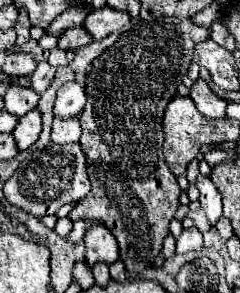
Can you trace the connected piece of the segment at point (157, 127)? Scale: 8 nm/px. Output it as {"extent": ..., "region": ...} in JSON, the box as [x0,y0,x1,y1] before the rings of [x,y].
{"extent":[71,17,211,273],"region":[[[169,17],[169,19],[153,19],[139,21],[131,31],[125,31],[107,51],[105,39],[93,41],[87,47],[75,51],[75,59],[71,61],[71,69],[75,75],[87,75],[87,105],[79,115],[81,121],[81,147],[89,155],[89,177],[91,177],[91,193],[79,201],[79,205],[71,211],[71,219],[95,219],[105,223],[113,235],[117,237],[121,259],[129,273],[141,273],[149,267],[155,255],[163,249],[163,239],[169,233],[169,221],[179,205],[179,185],[171,169],[163,159],[163,113],[169,101],[173,99],[181,77],[187,73],[193,49],[197,43],[211,39],[211,29],[201,27],[185,17]]]}

